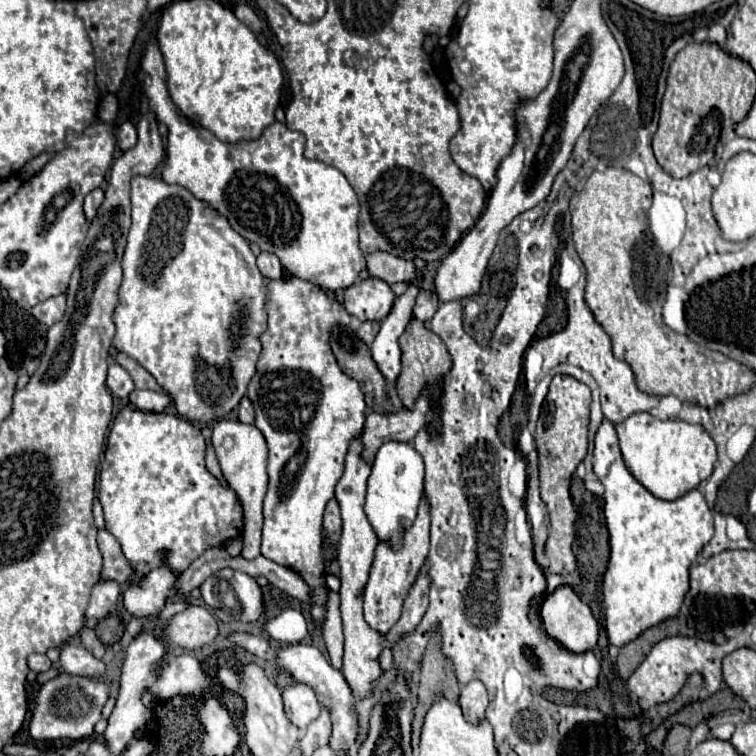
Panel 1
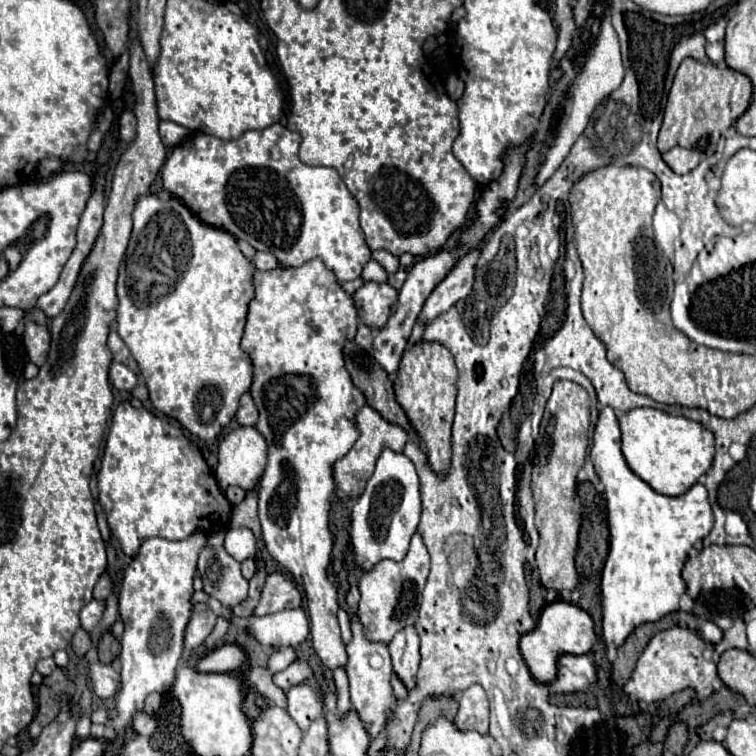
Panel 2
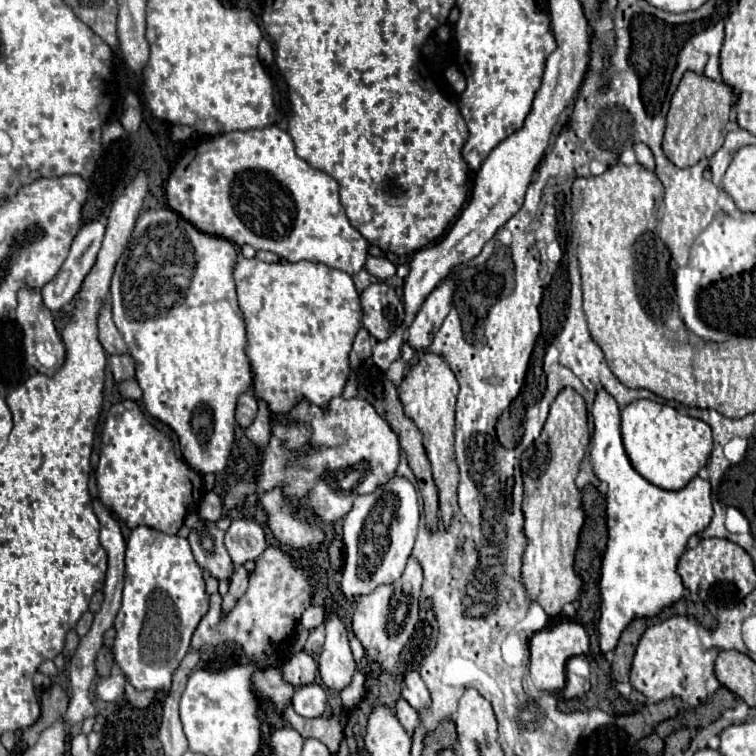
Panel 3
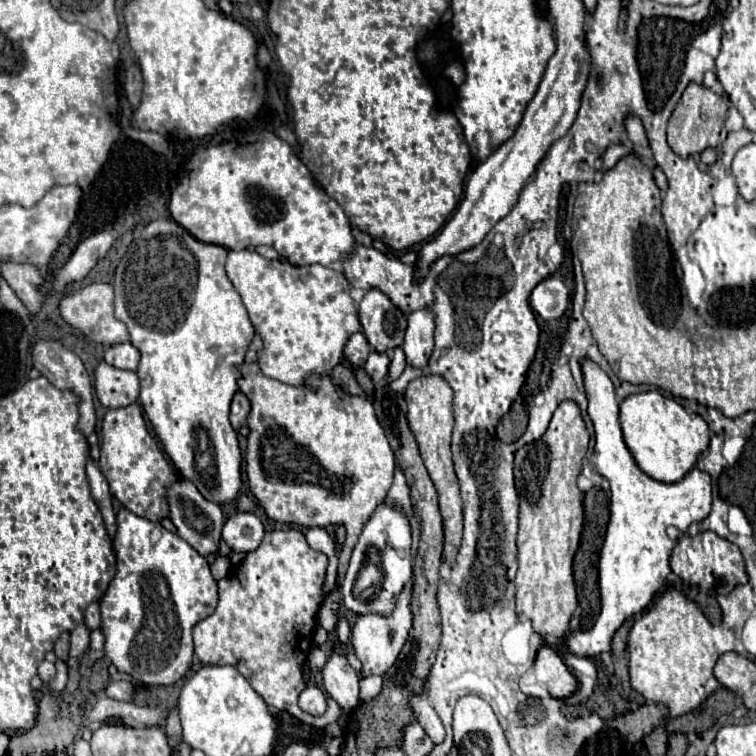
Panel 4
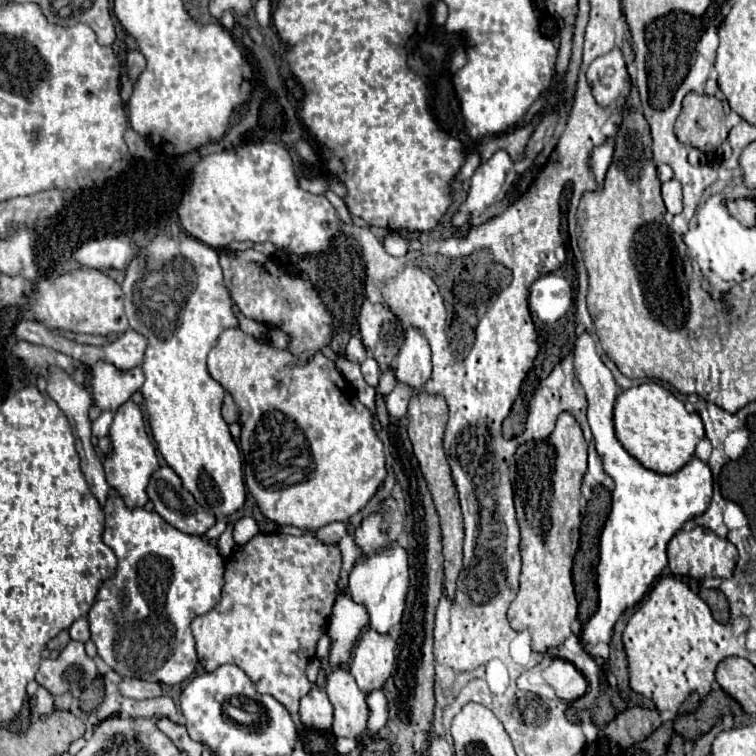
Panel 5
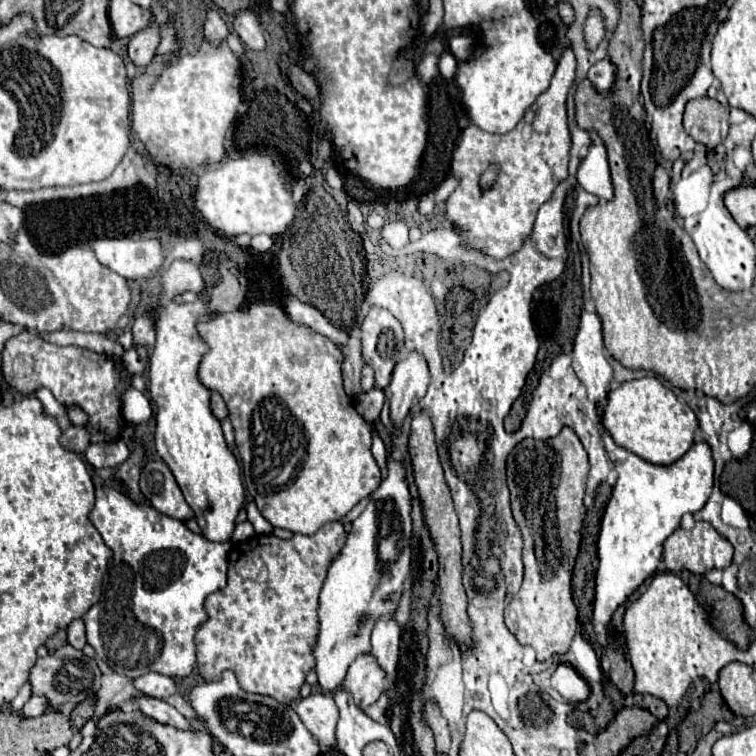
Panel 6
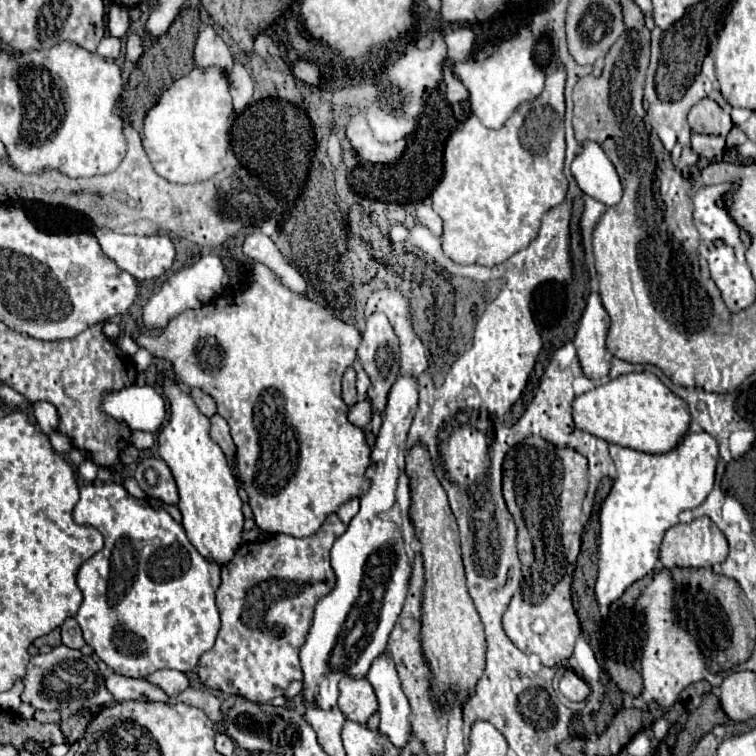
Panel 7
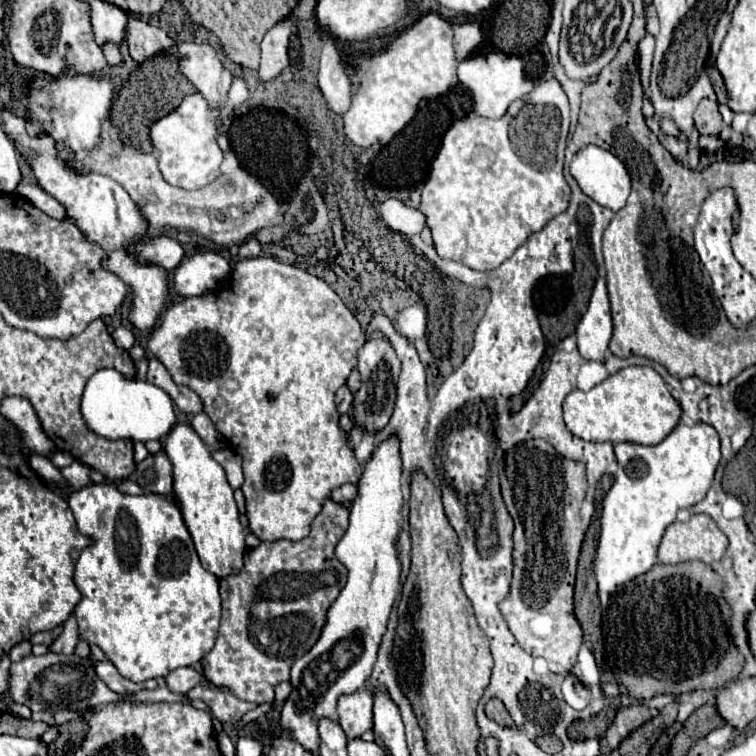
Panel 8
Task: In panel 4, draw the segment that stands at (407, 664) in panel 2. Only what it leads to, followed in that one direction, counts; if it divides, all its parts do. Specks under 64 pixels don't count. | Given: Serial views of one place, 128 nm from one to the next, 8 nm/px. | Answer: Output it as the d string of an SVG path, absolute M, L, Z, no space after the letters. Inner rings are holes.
M420 692L416 696L412 696L410 700L410 706L412 706L412 712L416 716L416 720L420 722L420 726L430 734L432 742L438 744L444 740L444 726L436 714L436 710L432 708L426 692Z

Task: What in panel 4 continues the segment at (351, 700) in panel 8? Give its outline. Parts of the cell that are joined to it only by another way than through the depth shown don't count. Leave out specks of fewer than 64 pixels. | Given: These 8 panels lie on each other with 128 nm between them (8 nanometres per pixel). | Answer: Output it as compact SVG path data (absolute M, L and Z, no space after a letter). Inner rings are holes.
M412 582L404 584L400 596L396 596L396 606L390 616L380 614L364 614L358 616L356 624L352 626L352 644L356 656L362 660L362 676L368 674L384 674L400 654L400 648L408 640L408 632L412 628Z

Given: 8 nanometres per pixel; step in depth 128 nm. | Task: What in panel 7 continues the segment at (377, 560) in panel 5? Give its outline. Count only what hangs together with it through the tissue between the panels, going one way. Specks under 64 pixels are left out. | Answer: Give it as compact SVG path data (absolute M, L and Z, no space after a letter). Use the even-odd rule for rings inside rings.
M382 652L370 666L366 676L378 696L378 714L380 714L380 732L386 734L394 746L404 748L408 744L408 698L402 692L402 684L394 666L394 660L388 652Z

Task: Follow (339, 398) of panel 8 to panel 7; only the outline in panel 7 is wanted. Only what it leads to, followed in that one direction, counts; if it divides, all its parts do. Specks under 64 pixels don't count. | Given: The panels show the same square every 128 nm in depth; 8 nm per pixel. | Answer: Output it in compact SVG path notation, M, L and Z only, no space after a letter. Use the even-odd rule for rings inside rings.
M352 366L344 372L344 378L342 378L342 398L348 406L358 402L358 396L356 396L356 370Z

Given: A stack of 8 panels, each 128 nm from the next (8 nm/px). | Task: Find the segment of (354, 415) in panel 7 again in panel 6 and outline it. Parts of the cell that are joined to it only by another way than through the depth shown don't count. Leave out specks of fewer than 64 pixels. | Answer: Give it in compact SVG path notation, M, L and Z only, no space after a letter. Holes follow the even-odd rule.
M370 390L358 396L358 404L356 410L362 414L362 418L366 422L374 422L380 416L382 404L386 400L386 392L384 390Z

